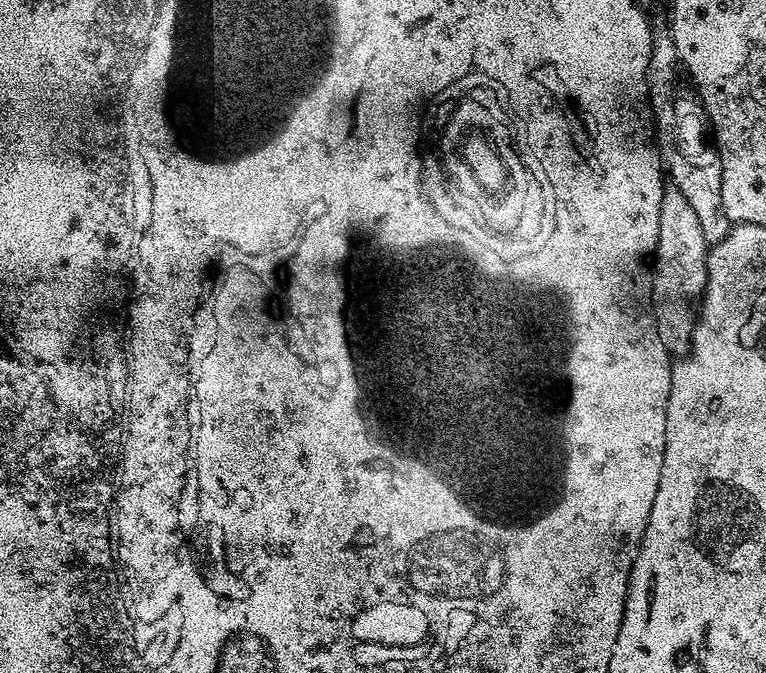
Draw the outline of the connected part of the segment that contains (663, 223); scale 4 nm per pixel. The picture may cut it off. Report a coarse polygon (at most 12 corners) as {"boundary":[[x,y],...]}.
{"boundary":[[676,187],[663,189],[654,332],[687,345],[701,295],[706,241]]}

